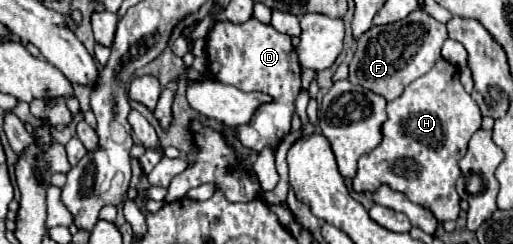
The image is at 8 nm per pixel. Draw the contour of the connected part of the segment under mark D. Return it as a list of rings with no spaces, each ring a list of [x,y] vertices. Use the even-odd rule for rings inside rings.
[[[252,18],[244,24],[232,24],[228,20],[214,22],[212,30],[206,36],[206,60],[212,80],[222,84],[232,84],[242,92],[264,92],[272,96],[272,102],[262,104],[256,110],[256,116],[248,124],[236,126],[236,138],[242,146],[262,152],[266,146],[276,148],[280,140],[290,132],[290,122],[294,116],[294,102],[300,92],[300,62],[298,54],[290,42],[290,36],[276,32],[270,24],[262,24]]]

